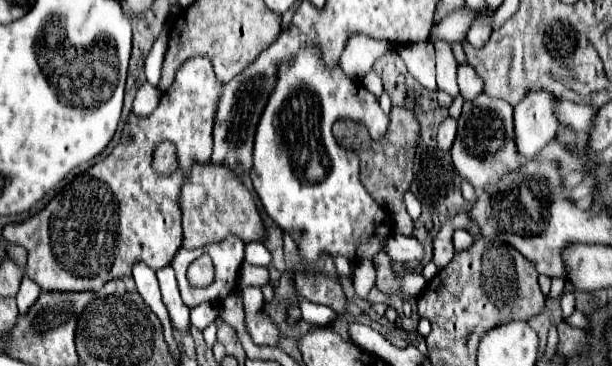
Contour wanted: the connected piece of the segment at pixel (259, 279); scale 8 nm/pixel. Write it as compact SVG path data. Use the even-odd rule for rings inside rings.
M243 263L237 281L241 287L261 287L269 283L269 271L265 267L253 267L249 263Z

